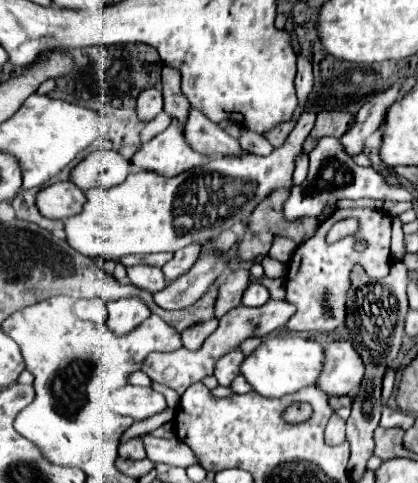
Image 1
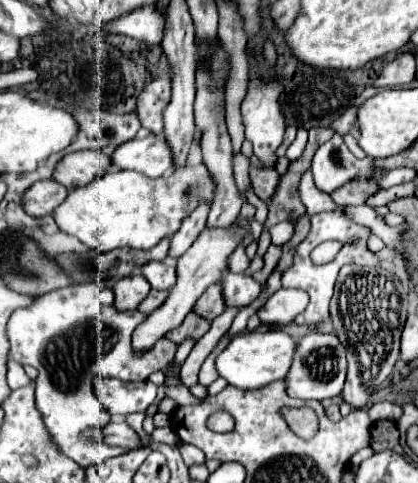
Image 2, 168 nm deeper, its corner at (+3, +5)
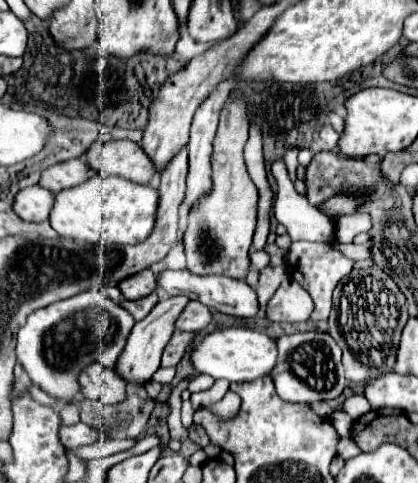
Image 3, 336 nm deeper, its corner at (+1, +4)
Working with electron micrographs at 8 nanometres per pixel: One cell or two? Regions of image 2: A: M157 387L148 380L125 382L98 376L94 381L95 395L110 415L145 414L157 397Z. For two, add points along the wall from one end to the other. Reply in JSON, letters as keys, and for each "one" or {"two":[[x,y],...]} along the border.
{"A":"one"}

